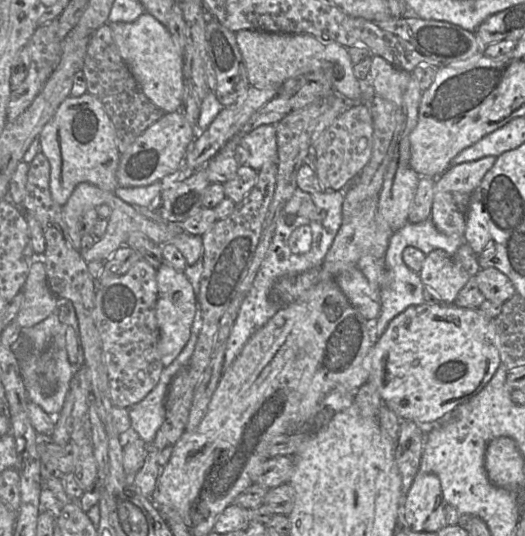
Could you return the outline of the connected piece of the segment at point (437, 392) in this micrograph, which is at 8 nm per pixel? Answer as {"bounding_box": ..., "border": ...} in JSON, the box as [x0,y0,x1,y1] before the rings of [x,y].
{"bounding_box":[368,302,500,431],"border":[[[425,302],[398,314],[375,341],[369,352],[368,383],[375,386],[383,404],[402,421],[413,421],[429,431],[445,415],[478,394],[500,364],[500,339],[495,326],[478,310]]]}

